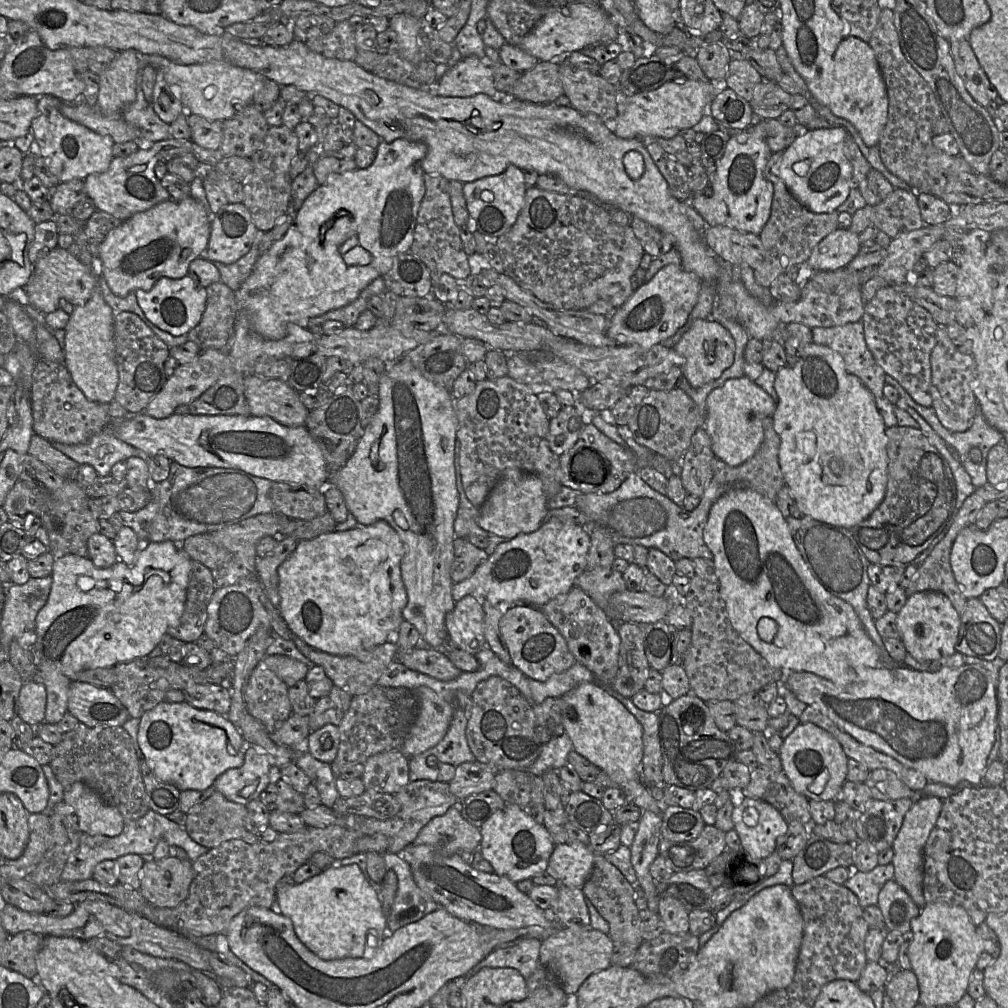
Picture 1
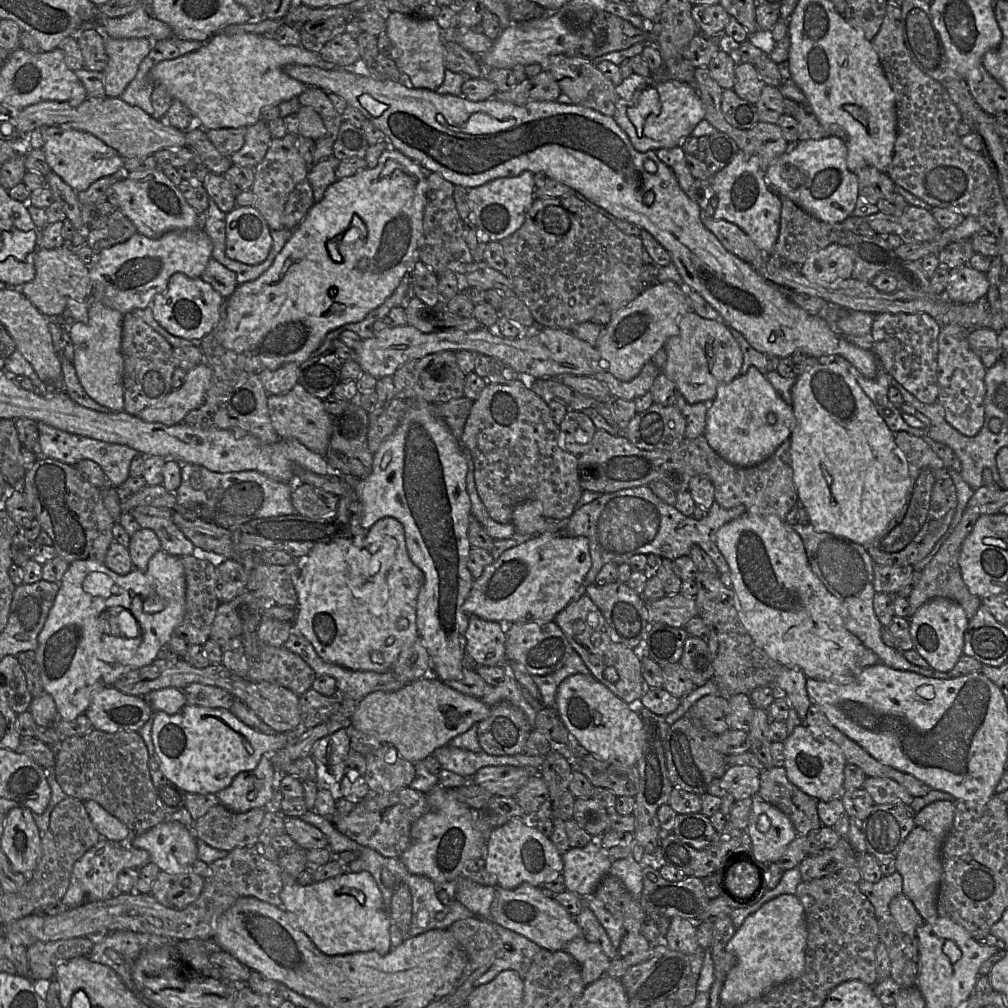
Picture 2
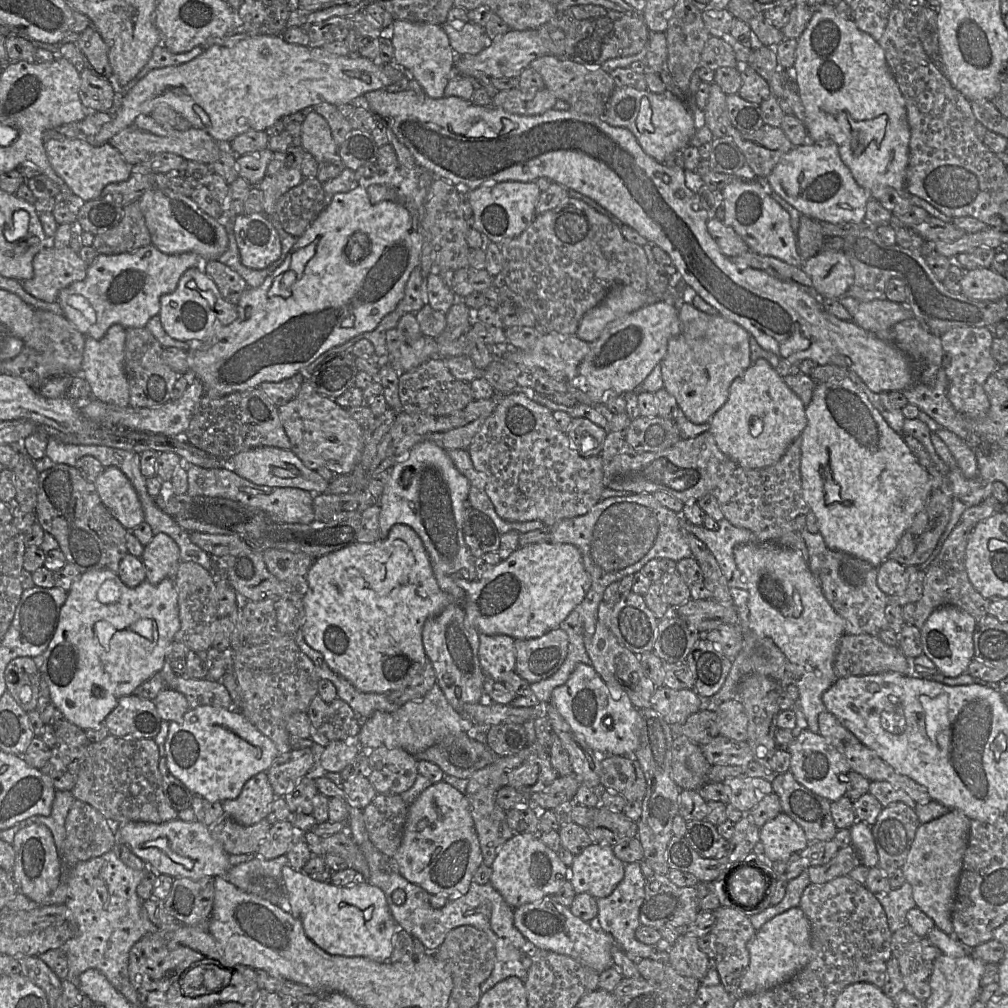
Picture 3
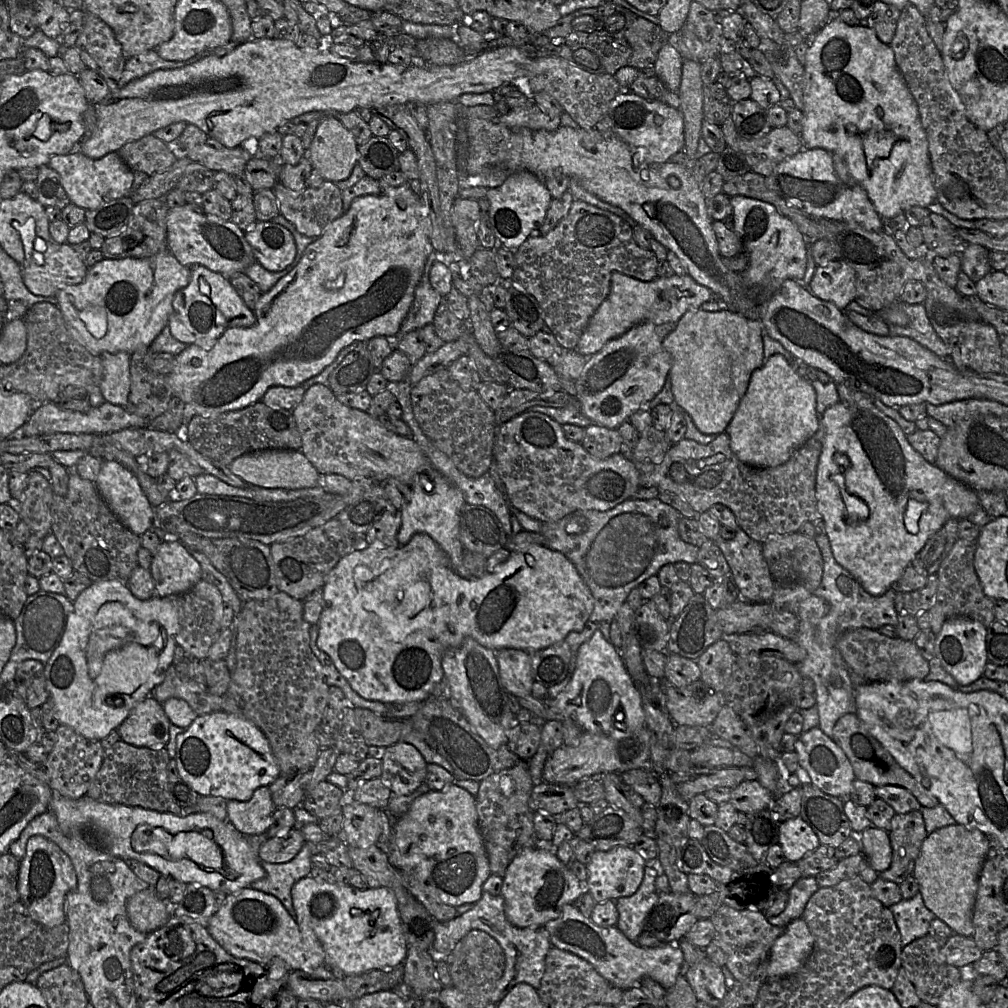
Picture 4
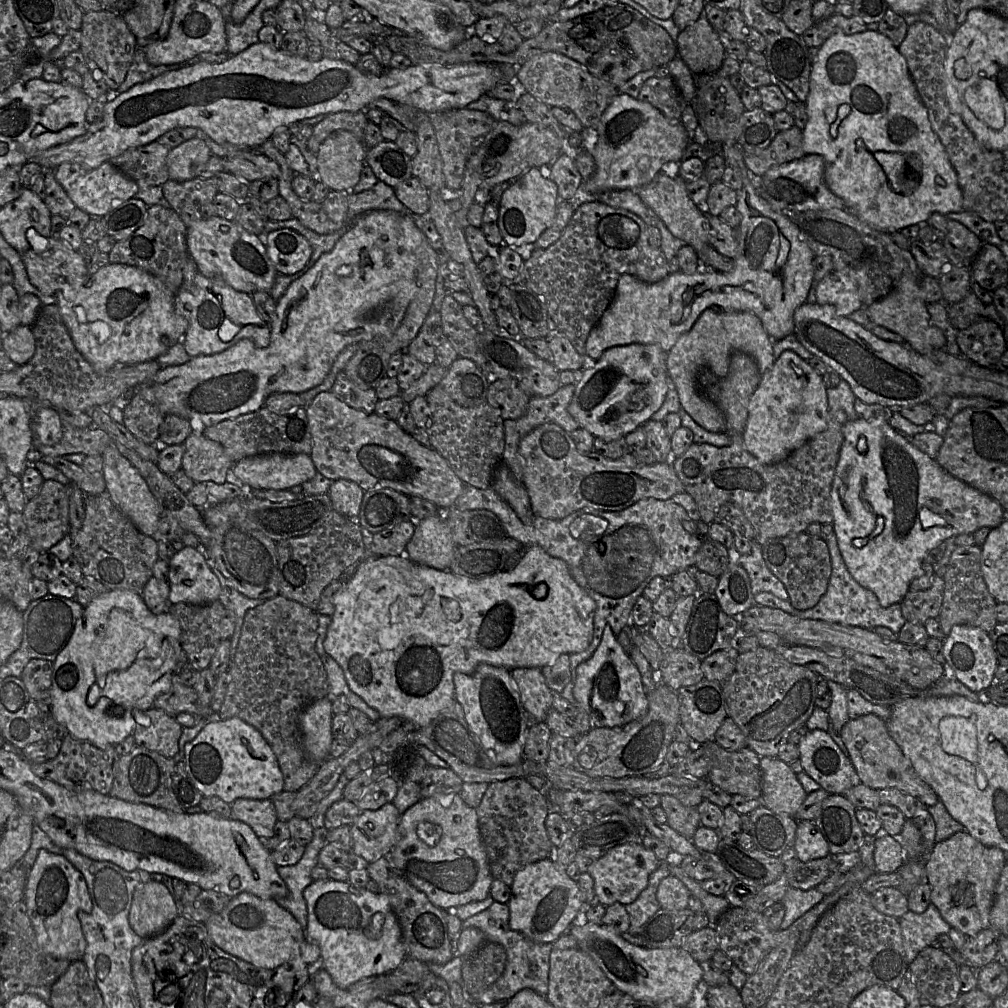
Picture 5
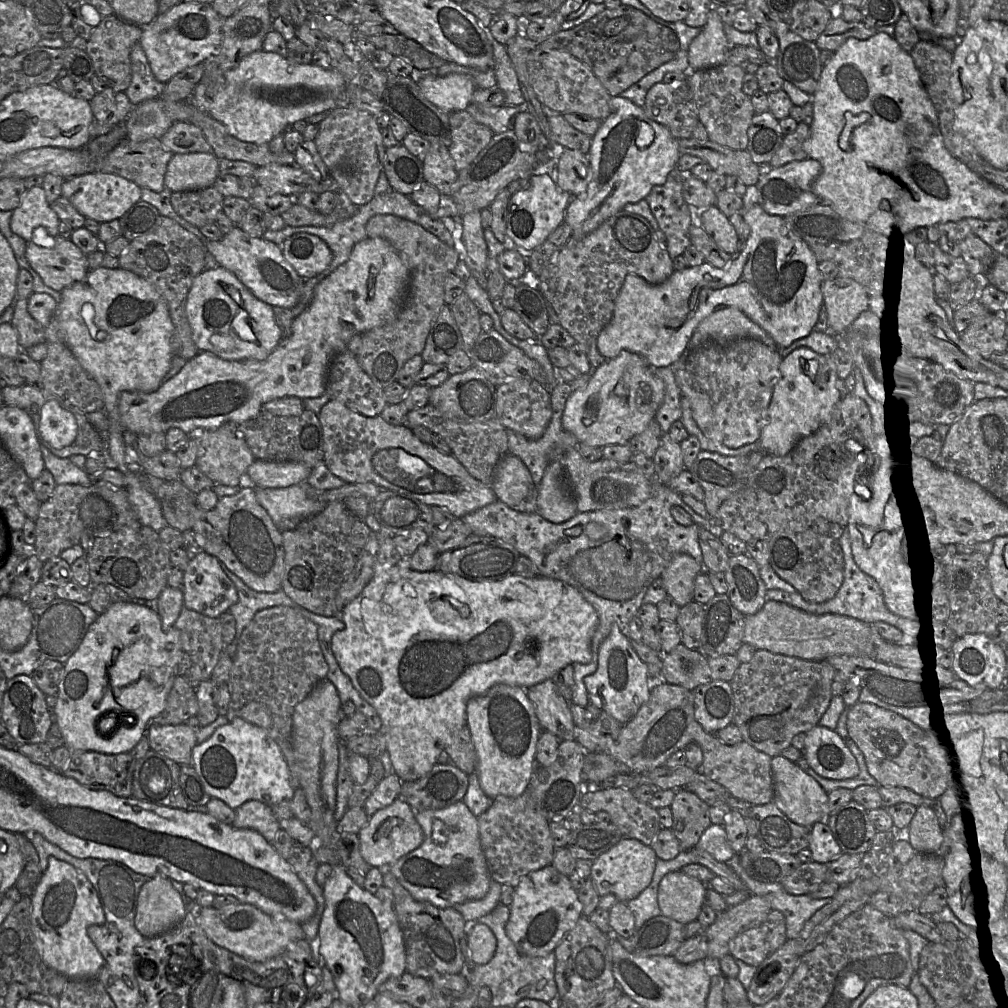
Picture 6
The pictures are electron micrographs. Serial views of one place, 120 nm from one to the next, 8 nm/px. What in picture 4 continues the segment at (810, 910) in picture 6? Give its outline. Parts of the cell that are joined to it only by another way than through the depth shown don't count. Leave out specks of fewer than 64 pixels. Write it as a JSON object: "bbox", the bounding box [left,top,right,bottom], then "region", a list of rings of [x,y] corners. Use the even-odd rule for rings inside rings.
{"bbox":[767,876,819,927],"region":[[[802,876],[788,891],[788,901],[784,911],[774,917],[767,917],[774,926],[785,927],[792,920],[801,918],[810,897],[819,889],[815,877]]]}

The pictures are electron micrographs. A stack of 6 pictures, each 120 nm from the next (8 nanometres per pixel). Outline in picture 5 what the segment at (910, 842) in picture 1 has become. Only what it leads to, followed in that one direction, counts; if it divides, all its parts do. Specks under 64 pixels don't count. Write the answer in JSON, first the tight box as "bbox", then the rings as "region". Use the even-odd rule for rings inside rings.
{"bbox":[924,830,1007,937],"region":[[[967,830],[957,832],[952,836],[950,836],[949,838],[941,842],[935,843],[924,861],[927,883],[931,887],[931,903],[939,910],[941,916],[948,924],[950,924],[958,931],[965,934],[967,937],[973,937],[977,935],[981,930],[990,928],[990,911],[994,901],[995,888],[1006,861],[1007,861],[1007,854],[1003,850],[1001,850],[998,847],[983,845],[977,839],[972,837]]]}

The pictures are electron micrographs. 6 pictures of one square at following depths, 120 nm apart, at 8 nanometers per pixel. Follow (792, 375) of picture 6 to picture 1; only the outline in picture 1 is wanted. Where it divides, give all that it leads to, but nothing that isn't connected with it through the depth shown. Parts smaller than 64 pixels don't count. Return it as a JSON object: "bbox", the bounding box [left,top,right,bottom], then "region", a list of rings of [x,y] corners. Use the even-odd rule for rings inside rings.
{"bbox":[705,377,775,467],"region":[[[747,377],[728,379],[714,389],[707,398],[705,428],[715,457],[731,467],[740,466],[752,458],[764,439],[764,417],[772,419],[775,409],[773,398]]]}

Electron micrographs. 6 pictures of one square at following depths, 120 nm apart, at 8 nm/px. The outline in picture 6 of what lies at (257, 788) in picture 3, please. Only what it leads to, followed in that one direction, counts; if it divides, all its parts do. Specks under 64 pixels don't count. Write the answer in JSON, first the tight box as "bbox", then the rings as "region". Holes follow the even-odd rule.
{"bbox":[233,800,281,843],"region":[[[250,800],[243,803],[235,811],[233,827],[255,830],[269,843],[275,839],[281,828],[281,824],[273,814],[271,806],[263,802]]]}

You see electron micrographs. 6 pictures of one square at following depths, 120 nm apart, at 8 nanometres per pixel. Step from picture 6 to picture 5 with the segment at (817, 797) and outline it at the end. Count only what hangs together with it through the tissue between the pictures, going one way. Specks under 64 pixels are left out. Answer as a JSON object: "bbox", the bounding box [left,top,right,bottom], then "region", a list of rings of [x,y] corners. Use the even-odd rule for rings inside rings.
{"bbox":[761,757,807,817],"region":[[[761,757],[762,804],[779,814],[794,817],[807,793],[789,764],[777,757]]]}

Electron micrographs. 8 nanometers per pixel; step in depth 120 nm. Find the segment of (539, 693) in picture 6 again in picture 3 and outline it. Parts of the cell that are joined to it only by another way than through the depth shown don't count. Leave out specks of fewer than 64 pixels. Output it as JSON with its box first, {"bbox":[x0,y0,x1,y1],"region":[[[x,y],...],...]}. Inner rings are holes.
{"bbox":[479,634,516,681],"region":[[[479,634],[479,661],[485,675],[502,681],[516,667],[515,639],[507,635]]]}

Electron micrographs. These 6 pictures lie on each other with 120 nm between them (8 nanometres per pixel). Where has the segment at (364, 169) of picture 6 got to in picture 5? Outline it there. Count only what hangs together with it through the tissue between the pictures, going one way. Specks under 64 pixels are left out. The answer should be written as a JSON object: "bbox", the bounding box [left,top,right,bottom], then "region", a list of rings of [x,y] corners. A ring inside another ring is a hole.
{"bbox":[307,110,369,154],"region":[[[365,110],[357,112],[342,111],[327,114],[323,120],[313,126],[313,133],[307,139],[311,152],[316,154],[322,142],[333,132],[346,130],[362,141],[364,129],[369,122]]]}

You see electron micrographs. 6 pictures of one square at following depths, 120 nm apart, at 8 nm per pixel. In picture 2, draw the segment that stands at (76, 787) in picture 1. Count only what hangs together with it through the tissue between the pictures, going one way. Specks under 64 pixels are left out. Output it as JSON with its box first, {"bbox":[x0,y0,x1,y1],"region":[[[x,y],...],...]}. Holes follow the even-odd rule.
{"bbox":[84,801,131,841],"region":[[[84,801],[86,811],[102,839],[122,841],[131,836],[130,829],[97,802]]]}

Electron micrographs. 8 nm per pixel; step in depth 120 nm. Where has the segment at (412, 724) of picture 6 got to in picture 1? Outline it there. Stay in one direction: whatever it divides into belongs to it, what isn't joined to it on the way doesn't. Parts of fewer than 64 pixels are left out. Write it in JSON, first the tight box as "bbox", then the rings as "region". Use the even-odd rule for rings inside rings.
{"bbox":[279,517,590,656],"region":[[[547,517],[535,532],[519,534],[498,545],[495,552],[477,568],[470,578],[454,583],[453,599],[457,602],[471,595],[479,602],[487,601],[493,605],[499,605],[501,602],[524,602],[542,608],[550,600],[567,594],[576,585],[577,578],[587,569],[589,548],[590,536],[581,526],[556,517]],[[377,521],[369,526],[357,523],[357,527],[345,531],[333,531],[316,538],[298,541],[296,549],[279,566],[279,611],[290,631],[308,645],[325,653],[340,656],[355,656],[363,651],[372,651],[375,647],[389,641],[389,634],[398,631],[404,620],[403,609],[407,605],[407,591],[401,575],[401,561],[404,556],[404,544],[398,533],[385,521]]]}

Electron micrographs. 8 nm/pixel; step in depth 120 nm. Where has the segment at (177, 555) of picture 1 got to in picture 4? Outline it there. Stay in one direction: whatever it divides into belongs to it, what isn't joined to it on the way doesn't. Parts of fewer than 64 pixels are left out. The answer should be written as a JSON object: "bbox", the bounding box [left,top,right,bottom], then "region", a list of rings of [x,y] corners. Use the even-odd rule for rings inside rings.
{"bbox":[44,580,179,740],"region":[[[106,580],[93,582],[83,590],[73,602],[73,610],[69,613],[62,638],[49,660],[44,664],[45,685],[49,697],[53,703],[56,718],[60,724],[68,725],[77,733],[91,740],[102,740],[113,730],[117,730],[120,724],[127,718],[130,710],[140,701],[151,695],[152,690],[161,684],[166,676],[174,658],[176,635],[179,632],[179,617],[177,595],[166,597],[154,596],[148,600],[140,600],[135,597],[125,582],[119,580]]]}

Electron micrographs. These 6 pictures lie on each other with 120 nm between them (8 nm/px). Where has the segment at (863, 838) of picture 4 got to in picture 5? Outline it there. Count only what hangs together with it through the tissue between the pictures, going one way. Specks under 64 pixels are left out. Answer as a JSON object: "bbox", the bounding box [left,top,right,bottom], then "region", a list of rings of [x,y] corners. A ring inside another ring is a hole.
{"bbox":[874,833,905,873],"region":[[[881,833],[874,844],[874,868],[876,873],[896,872],[905,862],[905,852],[896,837]]]}

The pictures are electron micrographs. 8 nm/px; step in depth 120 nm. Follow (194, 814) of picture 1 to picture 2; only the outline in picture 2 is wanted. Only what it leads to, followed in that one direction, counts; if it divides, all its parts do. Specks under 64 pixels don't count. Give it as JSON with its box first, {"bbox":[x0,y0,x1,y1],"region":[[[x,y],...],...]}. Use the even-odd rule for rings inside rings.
{"bbox":[193,803,265,852],"region":[[[219,803],[195,821],[193,832],[218,850],[230,852],[236,848],[255,847],[265,813],[263,808],[237,813]]]}

